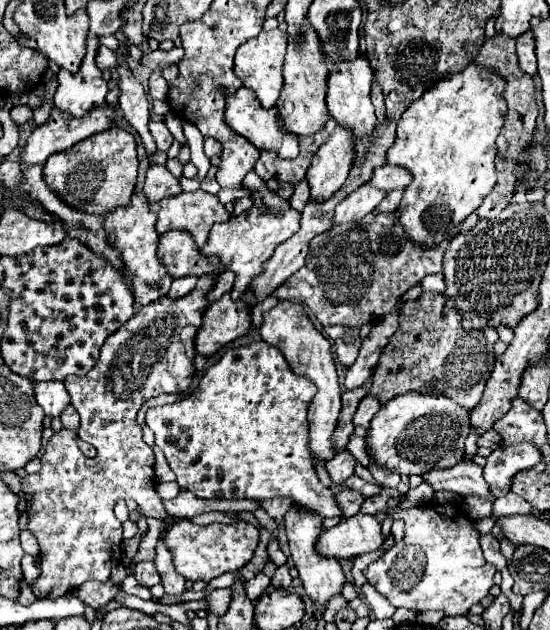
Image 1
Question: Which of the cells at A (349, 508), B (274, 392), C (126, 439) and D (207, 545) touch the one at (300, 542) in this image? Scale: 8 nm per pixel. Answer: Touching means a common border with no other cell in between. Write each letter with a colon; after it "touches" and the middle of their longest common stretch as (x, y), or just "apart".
A: apart
B: touches (314, 509)
C: apart
D: apart

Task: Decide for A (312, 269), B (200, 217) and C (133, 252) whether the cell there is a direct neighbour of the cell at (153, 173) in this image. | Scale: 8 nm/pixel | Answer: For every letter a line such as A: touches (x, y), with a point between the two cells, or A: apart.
A: apart
B: touches (166, 198)
C: touches (146, 196)

